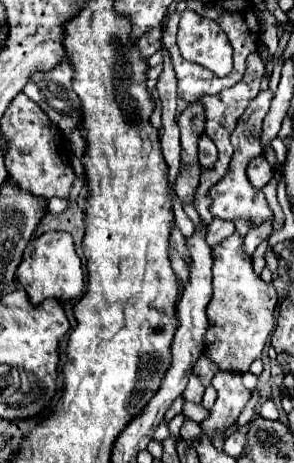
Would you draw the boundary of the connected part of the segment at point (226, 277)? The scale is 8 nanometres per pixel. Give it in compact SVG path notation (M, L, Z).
M237 233L227 237L213 249L213 299L207 305L209 327L205 333L205 353L223 371L245 373L249 365L261 357L269 333L275 327L275 287L255 275L253 263L243 249L243 237Z

